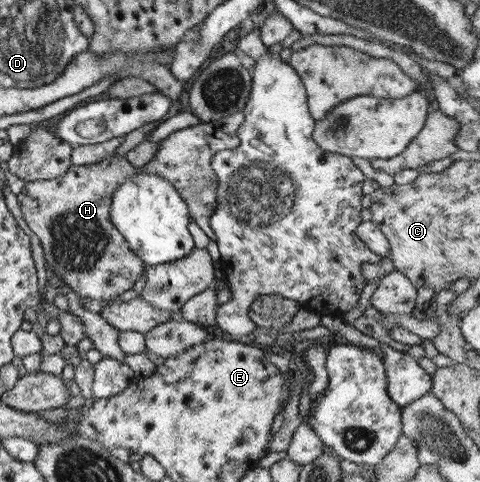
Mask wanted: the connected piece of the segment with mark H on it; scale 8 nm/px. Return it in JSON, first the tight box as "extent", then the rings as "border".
{"extent":[17,154,174,335],"border":[[[115,154],[94,165],[71,165],[66,175],[62,177],[27,182],[23,191],[17,194],[17,199],[24,214],[24,220],[40,239],[48,268],[77,294],[86,296],[86,299],[112,301],[114,304],[108,304],[106,308],[102,308],[98,312],[108,324],[119,331],[136,331],[145,335],[161,322],[170,320],[174,311],[160,311],[154,308],[124,308],[124,304],[118,304],[118,300],[116,300],[120,294],[132,289],[138,277],[144,274],[146,267],[145,262],[138,258],[124,235],[120,234],[111,221],[111,195],[125,180],[134,175],[134,168],[132,164],[128,163],[126,156],[116,157]]]}

